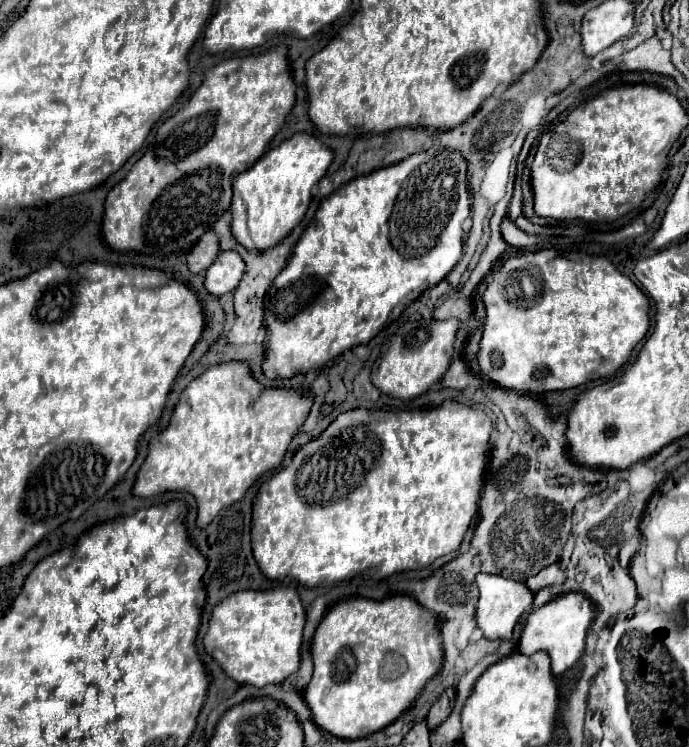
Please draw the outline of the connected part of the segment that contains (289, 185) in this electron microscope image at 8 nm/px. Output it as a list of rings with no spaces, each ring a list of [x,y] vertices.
[[[297,132],[273,150],[267,150],[243,176],[233,180],[231,232],[235,240],[251,250],[267,250],[279,244],[305,216],[311,188],[325,176],[333,152],[315,136]]]

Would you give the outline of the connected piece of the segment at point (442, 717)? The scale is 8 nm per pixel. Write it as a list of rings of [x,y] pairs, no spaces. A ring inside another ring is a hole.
[[[447,688],[447,690],[439,696],[439,700],[431,706],[431,710],[429,710],[427,718],[425,718],[425,722],[427,722],[427,726],[429,726],[431,730],[435,730],[441,722],[447,720],[449,712],[453,710],[453,700],[455,700],[455,688]]]

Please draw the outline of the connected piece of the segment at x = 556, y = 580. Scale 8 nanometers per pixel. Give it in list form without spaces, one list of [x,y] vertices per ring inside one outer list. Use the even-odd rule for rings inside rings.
[[[551,564],[551,566],[543,568],[539,574],[529,576],[525,580],[525,584],[529,586],[529,590],[533,594],[539,592],[541,588],[547,588],[547,586],[553,586],[553,584],[563,584],[563,582],[565,582],[565,572],[559,568],[559,564]]]

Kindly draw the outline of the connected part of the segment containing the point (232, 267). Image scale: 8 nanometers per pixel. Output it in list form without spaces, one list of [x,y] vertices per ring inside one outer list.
[[[233,250],[221,252],[215,258],[215,262],[207,268],[205,288],[213,296],[223,296],[237,288],[243,272],[245,272],[245,262],[237,252]]]

